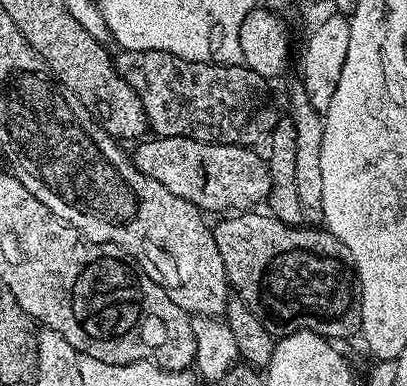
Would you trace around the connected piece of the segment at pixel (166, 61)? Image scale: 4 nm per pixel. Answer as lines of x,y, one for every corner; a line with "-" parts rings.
162,51
116,52
113,65
119,77
136,93
145,110
148,130
157,137
187,137
204,143
256,148
257,142
270,136
279,118
277,107
269,96
267,79
241,63
204,63
187,61

